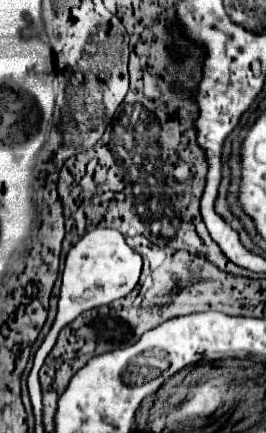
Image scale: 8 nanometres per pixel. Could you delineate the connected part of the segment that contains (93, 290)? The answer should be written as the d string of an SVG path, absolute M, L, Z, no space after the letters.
M94 229L94 231L86 233L68 251L64 273L62 273L62 291L60 291L60 301L58 301L58 315L56 315L56 321L54 321L50 333L46 335L40 349L36 351L36 373L42 367L44 359L48 357L50 349L54 347L60 329L64 325L68 325L70 321L74 321L84 311L100 307L100 305L108 305L108 303L128 295L138 283L140 269L142 269L142 257L128 247L128 243L124 241L120 231L116 231L116 229Z

